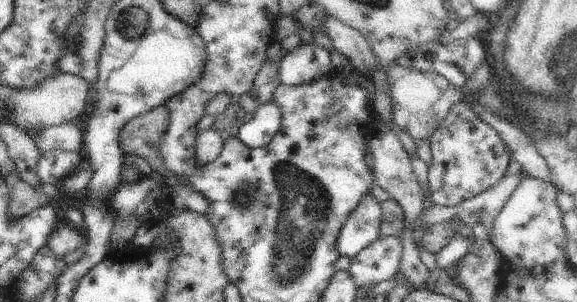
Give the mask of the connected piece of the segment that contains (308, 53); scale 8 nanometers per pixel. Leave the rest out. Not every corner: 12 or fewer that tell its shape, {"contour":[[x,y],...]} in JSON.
{"contour":[[300,43],[279,62],[287,85],[332,73],[331,52]]}

